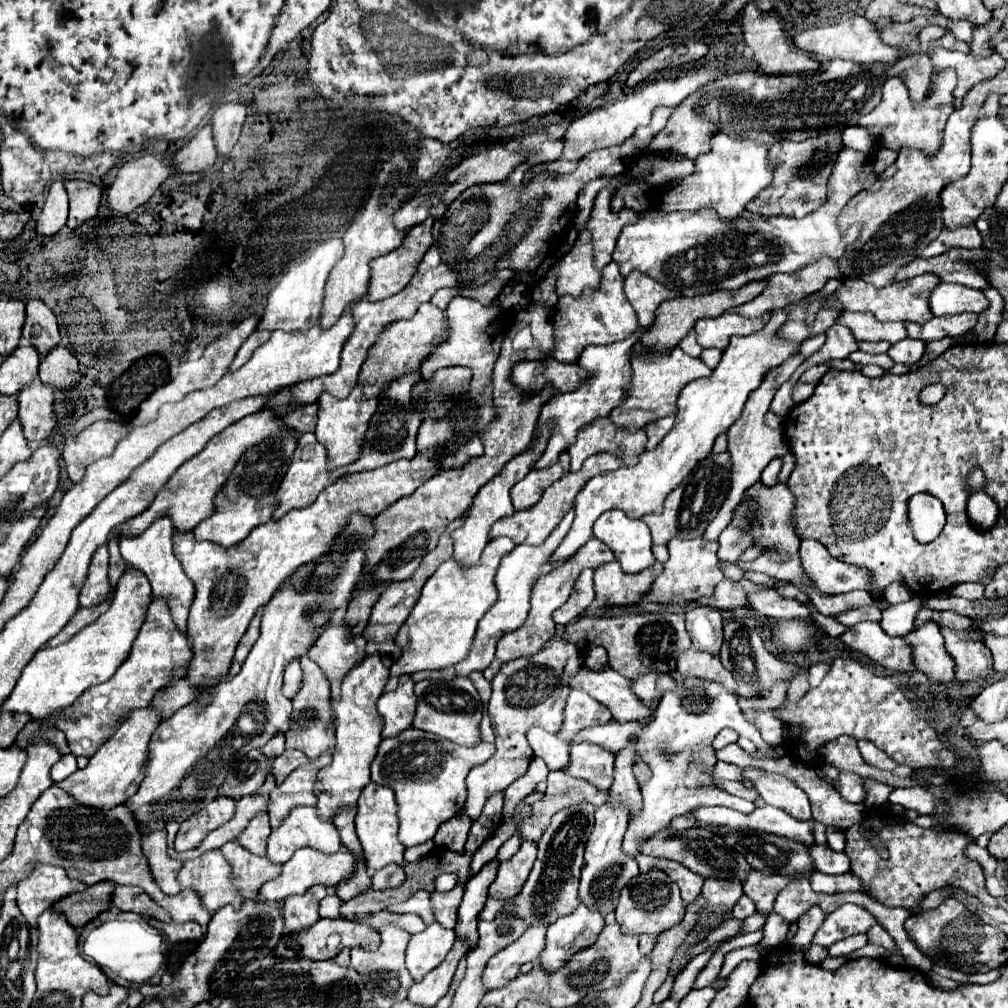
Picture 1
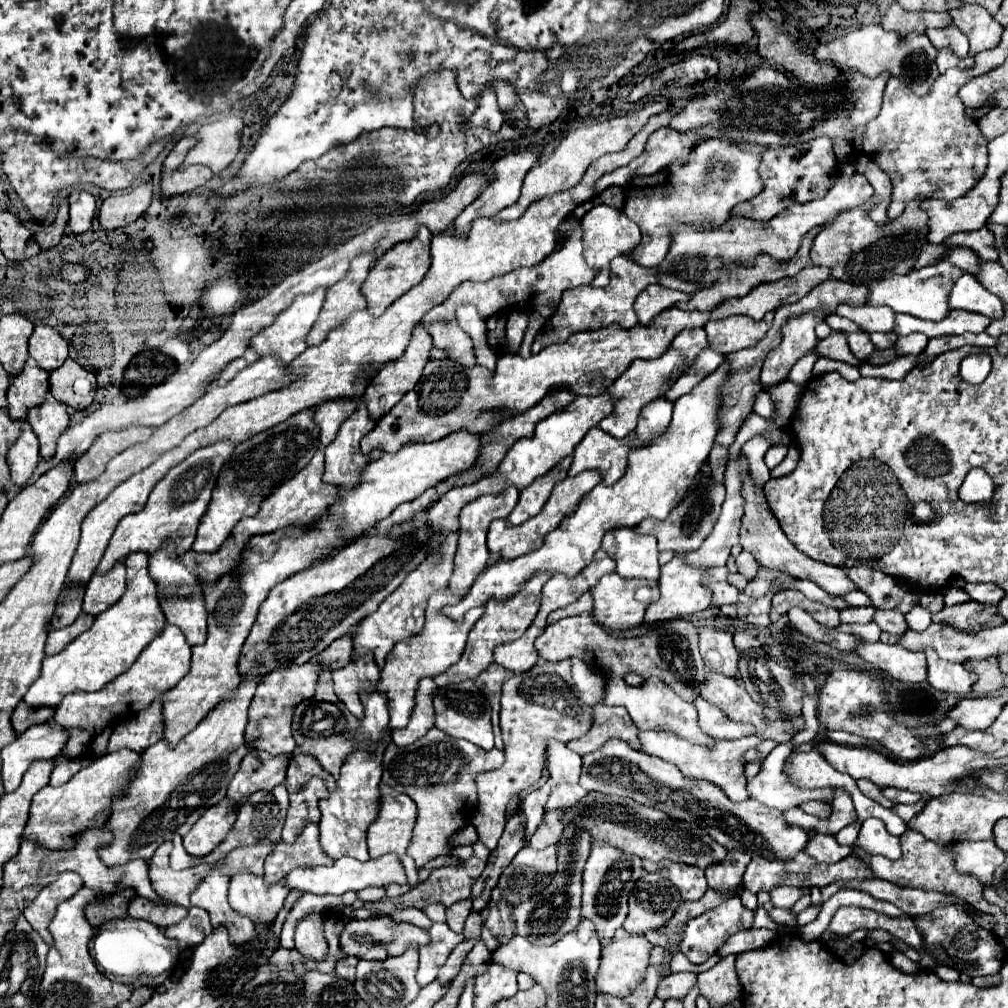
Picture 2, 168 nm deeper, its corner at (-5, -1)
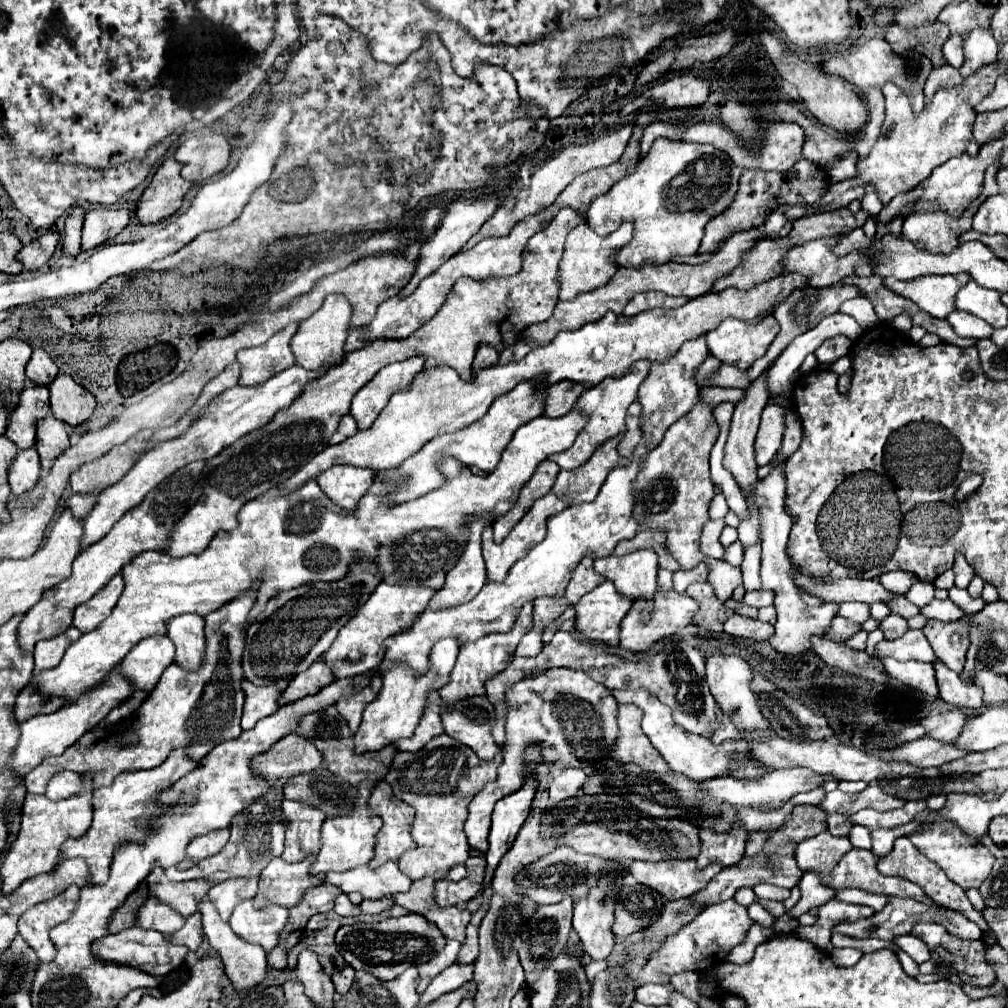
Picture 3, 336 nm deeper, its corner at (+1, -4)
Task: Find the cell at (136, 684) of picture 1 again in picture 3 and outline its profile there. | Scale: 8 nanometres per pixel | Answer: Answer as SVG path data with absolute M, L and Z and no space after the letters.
M150 636L142 640L114 670L132 684L132 692L152 692L162 676L162 672L174 662L174 644L164 636Z

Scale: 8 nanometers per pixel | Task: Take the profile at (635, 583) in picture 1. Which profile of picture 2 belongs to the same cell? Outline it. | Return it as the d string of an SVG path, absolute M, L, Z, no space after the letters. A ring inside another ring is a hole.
M610 573L610 575L604 575L598 585L590 591L592 593L592 599L594 599L594 609L592 609L592 615L594 619L612 629L612 631L626 631L626 629L634 629L642 623L644 619L644 611L652 601L658 600L660 596L658 583L656 581L646 581L646 579L622 579L618 573ZM638 587L650 587L650 591L647 593L648 601L646 603L636 601L636 589Z

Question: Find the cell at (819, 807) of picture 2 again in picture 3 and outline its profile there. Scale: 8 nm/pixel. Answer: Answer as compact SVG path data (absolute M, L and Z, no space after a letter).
M828 814L826 826L828 826L828 832L834 836L848 836L852 824L850 824L850 820L846 820L844 814Z

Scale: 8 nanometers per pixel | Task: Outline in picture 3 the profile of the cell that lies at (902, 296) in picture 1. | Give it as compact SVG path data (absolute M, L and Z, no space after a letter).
M956 274L956 276L920 276L916 280L894 280L894 278L886 278L884 286L892 292L896 292L898 296L914 302L922 312L934 316L934 318L946 318L952 310L956 310L954 306L954 294L970 280L968 274Z

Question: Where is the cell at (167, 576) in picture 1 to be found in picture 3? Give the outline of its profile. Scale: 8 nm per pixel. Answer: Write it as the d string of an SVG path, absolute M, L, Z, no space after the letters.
M180 614L166 622L168 636L176 646L174 662L186 670L196 670L204 658L204 618Z

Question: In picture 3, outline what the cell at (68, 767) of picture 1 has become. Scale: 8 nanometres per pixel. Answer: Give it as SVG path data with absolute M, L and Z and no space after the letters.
M62 770L62 772L56 772L50 778L48 788L46 788L46 796L50 800L62 800L62 798L68 798L68 796L76 794L78 788L80 788L80 776L74 774L74 772Z

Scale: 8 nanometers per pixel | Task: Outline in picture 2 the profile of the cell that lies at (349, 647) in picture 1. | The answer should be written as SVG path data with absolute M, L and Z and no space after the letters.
M372 655L360 657L360 661L348 663L344 669L332 671L334 677L334 691L340 697L340 701L348 707L352 715L358 719L364 717L364 705L360 701L360 693L372 689L380 681L378 665L374 663Z

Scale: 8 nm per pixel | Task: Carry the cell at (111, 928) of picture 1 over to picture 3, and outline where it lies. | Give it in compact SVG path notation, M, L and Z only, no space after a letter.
M138 926L108 934L92 944L92 954L104 962L116 962L138 970L156 968L168 962L168 940L156 930L142 930Z

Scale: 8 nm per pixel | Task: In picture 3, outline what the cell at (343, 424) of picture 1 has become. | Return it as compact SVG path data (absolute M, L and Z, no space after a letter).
M334 466L334 468L324 470L316 478L316 482L334 504L346 510L354 510L358 500L372 486L372 478L374 478L374 472L370 468Z

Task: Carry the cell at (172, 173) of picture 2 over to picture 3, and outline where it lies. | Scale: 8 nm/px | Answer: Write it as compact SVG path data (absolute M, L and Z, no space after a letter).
M166 158L138 202L138 220L142 224L154 224L172 216L192 186L194 182L180 176L180 164L174 158Z

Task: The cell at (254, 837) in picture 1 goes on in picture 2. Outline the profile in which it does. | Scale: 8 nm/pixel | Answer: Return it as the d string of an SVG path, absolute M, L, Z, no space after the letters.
M272 843L234 849L224 859L224 867L228 869L228 877L234 877L234 875L238 875L242 871L248 871L252 875L264 875L264 859L268 857L268 853L272 849L274 849Z

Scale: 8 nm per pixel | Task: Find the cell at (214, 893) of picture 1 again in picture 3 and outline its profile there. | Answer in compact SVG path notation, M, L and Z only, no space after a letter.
M210 898L200 900L198 910L202 912L204 934L206 934L208 942L212 944L212 948L218 952L222 964L226 964L226 974L228 974L230 982L234 984L234 988L236 988L236 990L248 990L248 988L254 988L260 980L264 980L266 968L268 968L264 948L258 946L258 944L250 944L250 942L242 940L240 936L236 936L236 934L232 932L230 924L224 922L224 920L218 916L218 910L214 908L214 904L210 904Z

